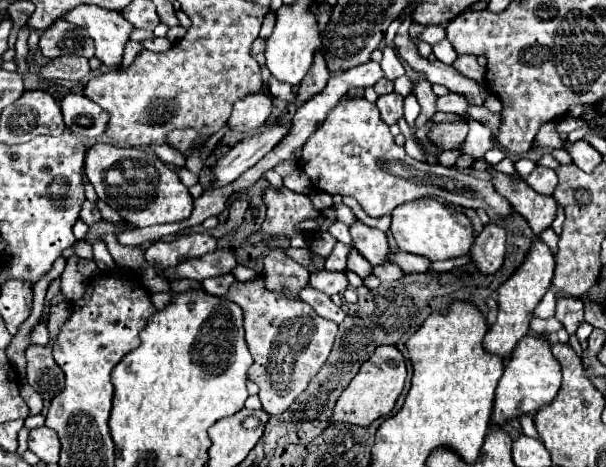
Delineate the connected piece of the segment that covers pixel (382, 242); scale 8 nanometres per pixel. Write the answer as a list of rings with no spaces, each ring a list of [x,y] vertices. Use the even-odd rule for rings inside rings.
[[[359,219],[349,227],[349,233],[353,237],[353,247],[371,263],[371,265],[383,265],[385,255],[389,251],[389,241],[387,235],[381,233],[379,229],[367,227]]]

